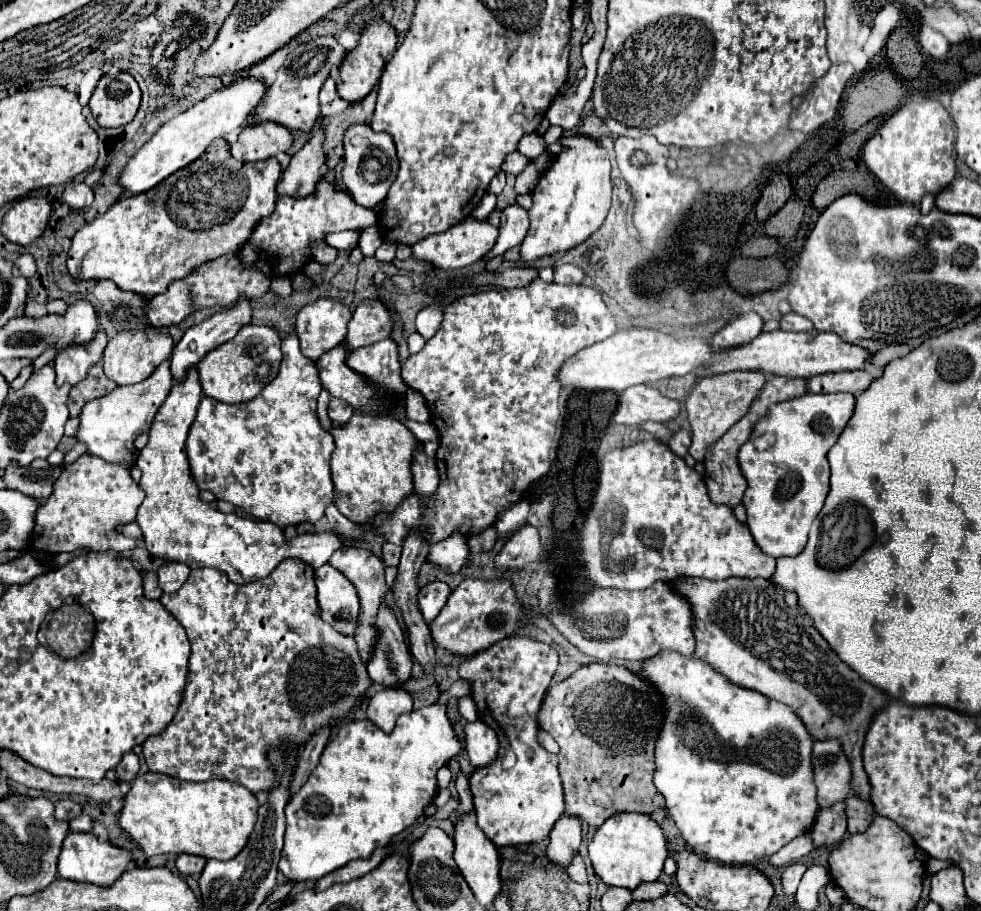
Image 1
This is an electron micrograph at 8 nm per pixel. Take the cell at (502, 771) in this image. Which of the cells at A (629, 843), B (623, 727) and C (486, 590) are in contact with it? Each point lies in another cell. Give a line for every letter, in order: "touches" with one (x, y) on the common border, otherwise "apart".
A: apart
B: touches (561, 783)
C: touches (487, 647)

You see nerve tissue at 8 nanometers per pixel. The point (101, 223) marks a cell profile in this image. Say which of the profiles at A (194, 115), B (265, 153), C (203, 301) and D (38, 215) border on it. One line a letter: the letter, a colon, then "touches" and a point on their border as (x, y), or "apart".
A: touches (180, 168)
B: touches (247, 161)
C: touches (191, 272)
D: apart

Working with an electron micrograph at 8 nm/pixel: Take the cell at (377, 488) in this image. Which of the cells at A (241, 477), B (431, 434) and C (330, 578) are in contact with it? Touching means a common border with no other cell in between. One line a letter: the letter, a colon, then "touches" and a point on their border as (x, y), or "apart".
A: touches (330, 465)
B: touches (407, 428)
C: apart

